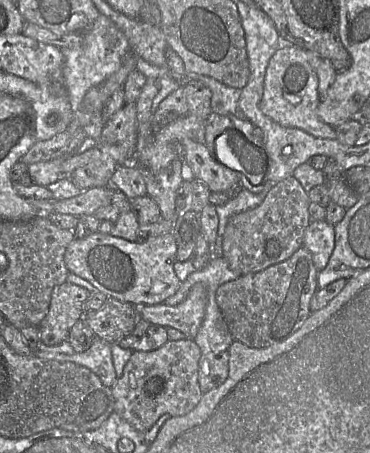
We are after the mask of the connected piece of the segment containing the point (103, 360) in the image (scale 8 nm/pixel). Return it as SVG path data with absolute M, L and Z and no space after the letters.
M95 337L90 348L82 353L67 355L34 350L33 355L42 360L69 361L84 366L96 374L105 386L111 388L117 380L111 347L111 344Z

